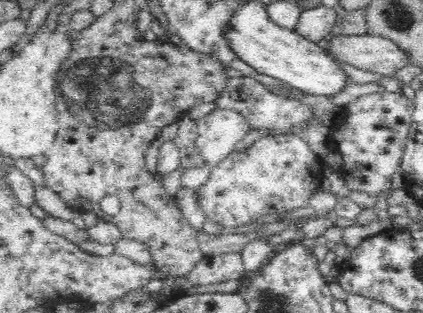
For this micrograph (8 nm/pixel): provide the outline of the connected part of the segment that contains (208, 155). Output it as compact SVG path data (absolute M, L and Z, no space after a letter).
M218 109L197 120L195 148L210 168L222 162L244 135L245 121L231 110Z

